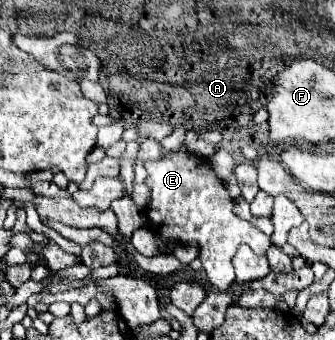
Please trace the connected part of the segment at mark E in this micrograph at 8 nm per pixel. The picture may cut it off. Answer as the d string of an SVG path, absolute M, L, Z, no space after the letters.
M175 125L173 133L159 141L163 149L161 159L145 163L145 169L149 173L145 183L151 189L147 219L153 231L165 241L197 243L199 259L203 263L209 283L221 291L227 291L235 281L233 255L237 253L237 247L245 243L257 255L265 255L271 247L271 241L253 223L243 221L233 213L233 199L229 197L223 181L217 177L211 163L195 157L189 151L181 151L185 143L185 133L185 125Z

